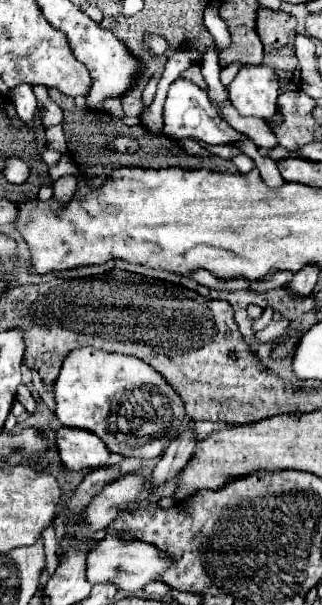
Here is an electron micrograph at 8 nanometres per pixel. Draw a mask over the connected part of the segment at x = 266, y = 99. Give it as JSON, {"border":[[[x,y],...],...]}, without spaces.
{"border":[[[268,63],[242,65],[234,81],[228,85],[230,101],[240,115],[268,119],[276,113],[278,75]]]}

